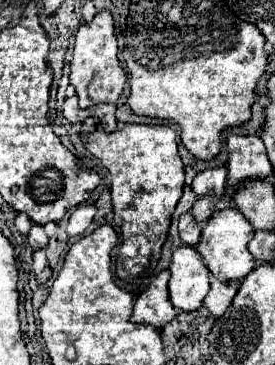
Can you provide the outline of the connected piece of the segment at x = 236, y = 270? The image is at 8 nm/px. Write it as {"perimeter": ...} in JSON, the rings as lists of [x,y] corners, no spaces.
{"perimeter":[[[227,207],[227,209],[215,211],[211,219],[207,219],[207,223],[201,229],[201,241],[197,249],[203,255],[205,265],[217,279],[227,279],[227,281],[243,279],[255,267],[255,259],[247,249],[247,243],[251,241],[251,237],[253,237],[253,227],[249,219],[245,219],[241,211],[237,211],[237,207]]]}

